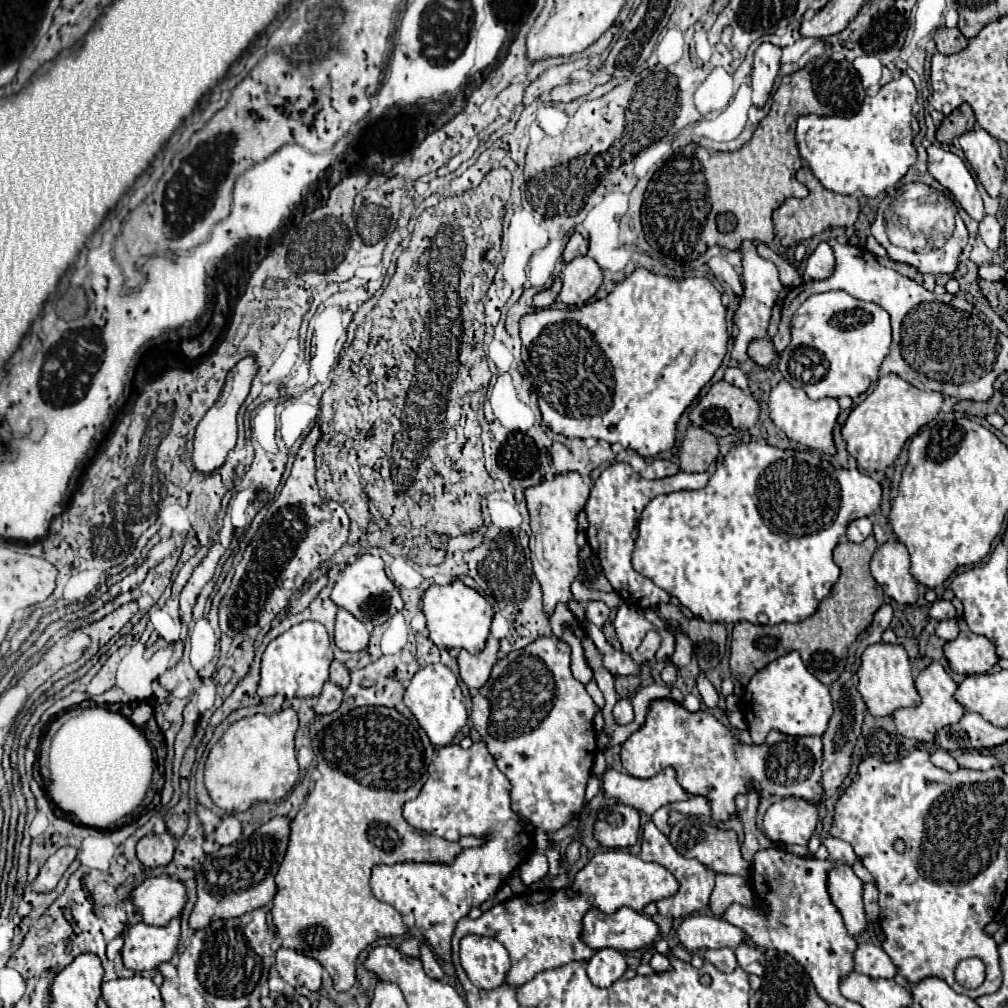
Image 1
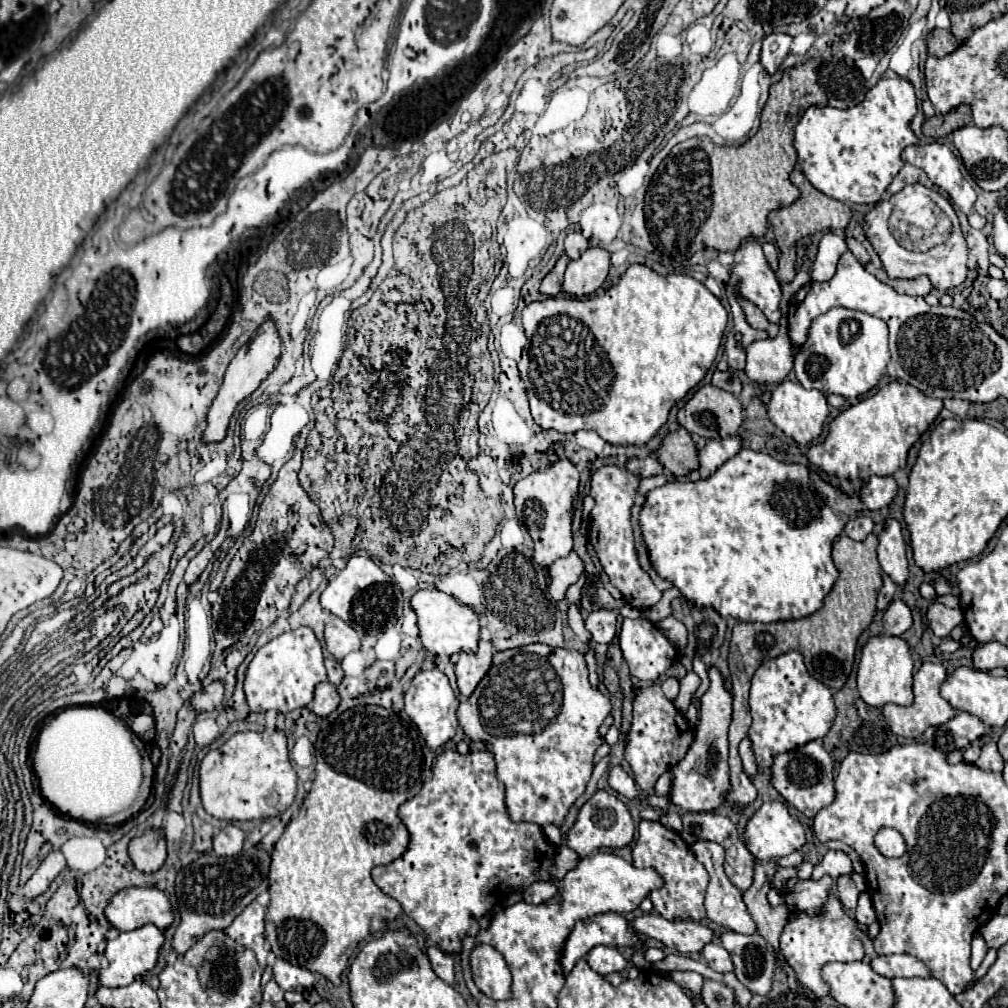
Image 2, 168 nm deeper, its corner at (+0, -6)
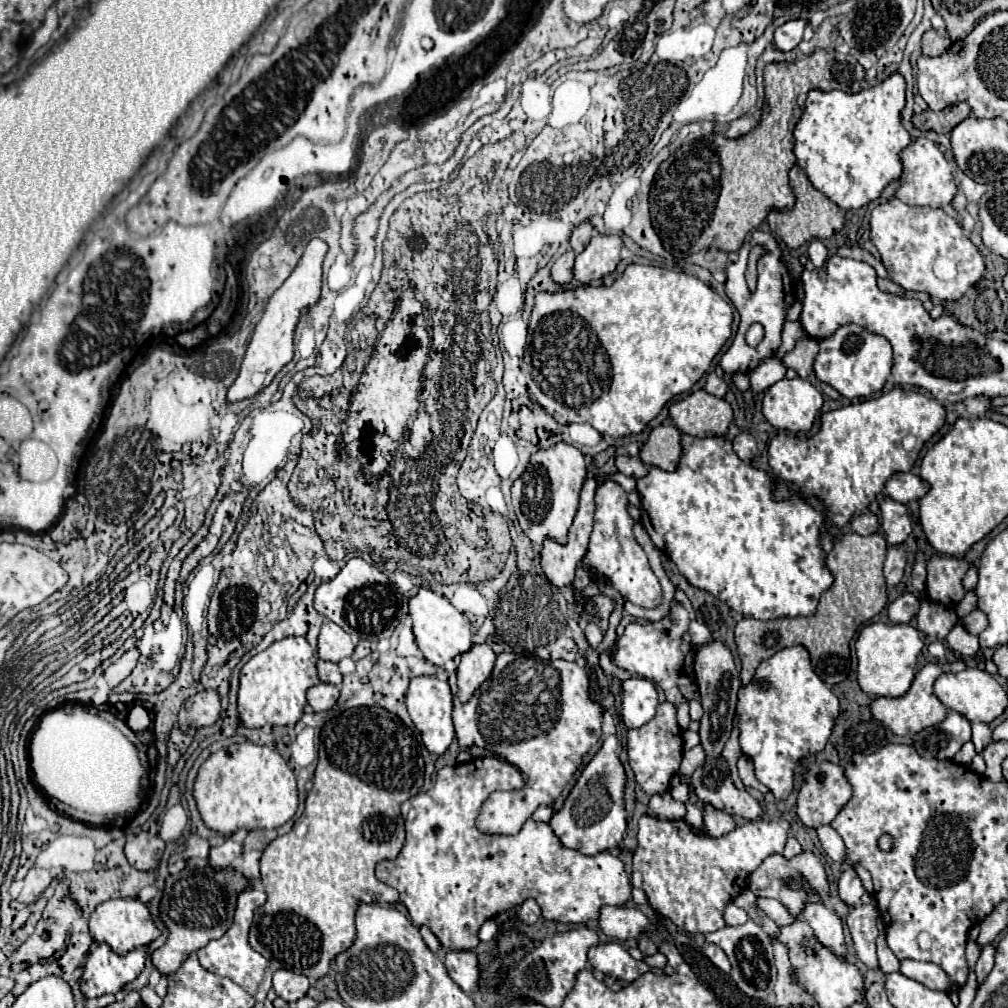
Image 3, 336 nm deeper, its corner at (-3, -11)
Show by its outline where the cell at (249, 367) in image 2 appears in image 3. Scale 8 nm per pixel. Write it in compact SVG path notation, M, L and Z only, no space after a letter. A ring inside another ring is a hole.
M312 238L306 244L304 254L302 254L300 262L296 264L296 268L292 270L292 274L272 294L262 320L256 324L256 330L254 330L252 340L248 344L244 362L240 366L240 374L228 390L228 402L238 402L238 400L244 400L244 398L252 398L262 388L266 388L272 382L272 378L292 360L292 356L294 356L294 330L296 330L298 318L302 314L306 314L308 308L320 300L322 262L326 258L326 252L328 252L328 244L320 238Z

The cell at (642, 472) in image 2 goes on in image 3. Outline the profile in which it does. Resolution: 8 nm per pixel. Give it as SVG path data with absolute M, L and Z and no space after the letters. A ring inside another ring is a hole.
M618 456L616 468L618 468L618 472L622 472L624 476L630 476L630 478L642 478L648 472L648 466L642 464L642 460L634 458L634 456Z

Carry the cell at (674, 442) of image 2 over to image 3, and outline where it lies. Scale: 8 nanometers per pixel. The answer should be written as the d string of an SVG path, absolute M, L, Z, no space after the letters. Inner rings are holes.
M662 424L652 428L648 440L640 448L640 460L646 466L658 466L662 470L674 468L680 454L680 432L674 424Z

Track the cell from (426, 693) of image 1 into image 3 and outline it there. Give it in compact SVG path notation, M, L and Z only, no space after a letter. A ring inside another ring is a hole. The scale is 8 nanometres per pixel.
M418 676L412 678L410 688L406 692L406 706L410 712L410 718L414 722L414 726L418 728L424 746L428 748L428 752L432 754L444 754L450 746L450 742L454 740L454 726L452 726L452 694L450 694L450 686L442 680L438 680L436 676Z

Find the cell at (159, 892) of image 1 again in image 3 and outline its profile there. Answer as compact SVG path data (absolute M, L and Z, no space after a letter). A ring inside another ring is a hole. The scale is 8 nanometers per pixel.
M118 898L118 900L108 900L96 906L96 910L90 914L88 928L90 928L90 936L94 942L108 944L110 950L116 952L118 956L124 956L134 948L146 946L160 934L152 922L148 906L136 898Z

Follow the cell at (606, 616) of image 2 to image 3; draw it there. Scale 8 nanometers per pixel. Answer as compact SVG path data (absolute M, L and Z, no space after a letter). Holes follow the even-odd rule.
M588 624L586 630L584 630L584 634L586 634L588 644L590 644L592 648L598 648L598 644L602 642L602 632L600 632L600 628L598 628L596 624Z

